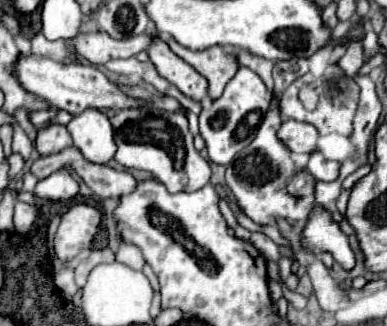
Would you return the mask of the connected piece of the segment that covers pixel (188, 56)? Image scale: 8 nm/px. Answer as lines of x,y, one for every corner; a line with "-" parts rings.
158,36
158,38
162,38
176,56
180,56
184,62
194,66
208,80
208,96
212,100
216,100
222,94
228,80
240,68
238,58
226,52
222,46
212,46
212,48
194,52
194,50
180,46
172,36

